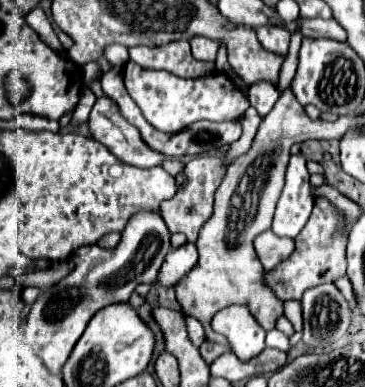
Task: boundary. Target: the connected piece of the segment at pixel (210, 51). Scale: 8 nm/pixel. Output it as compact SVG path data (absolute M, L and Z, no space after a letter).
M193 37L189 43L191 43L193 55L195 55L199 61L211 61L211 63L215 63L215 59L217 59L217 49L219 49L219 43L217 43L217 41L211 41L211 39L207 39L207 37Z

